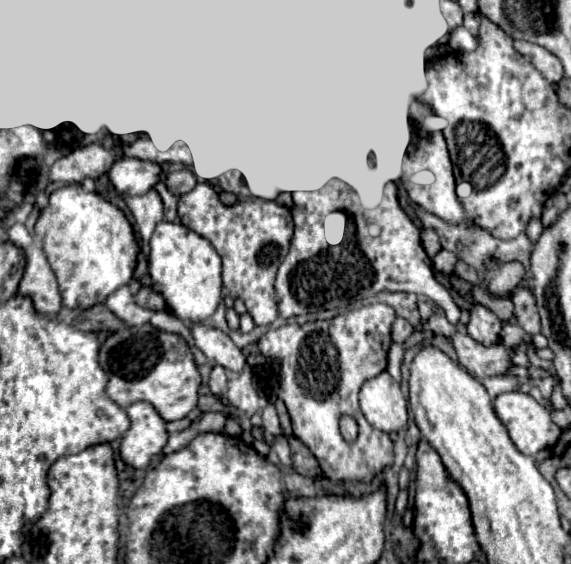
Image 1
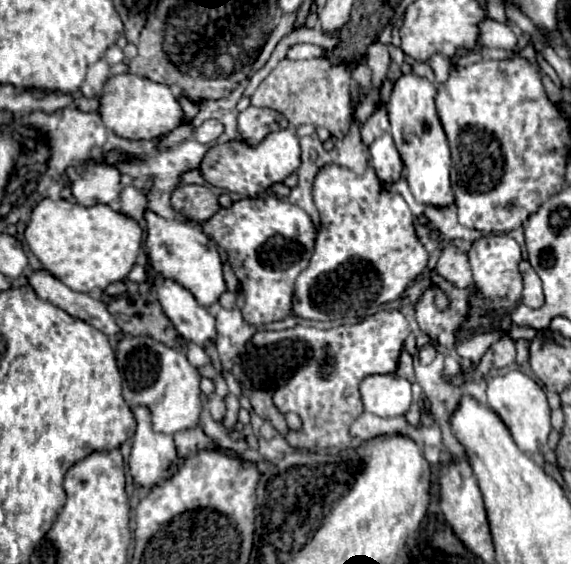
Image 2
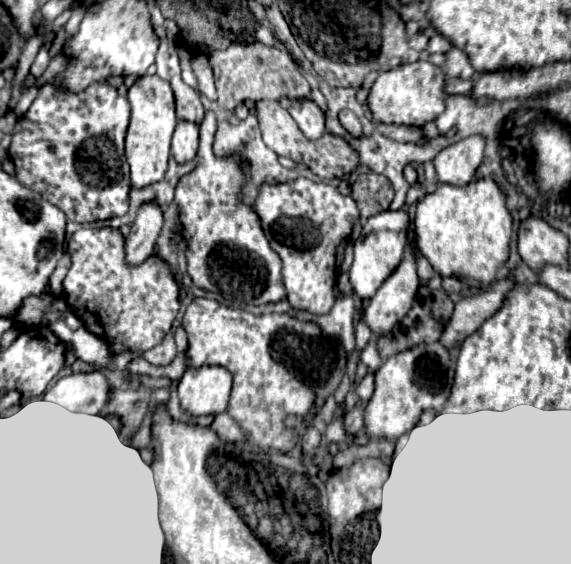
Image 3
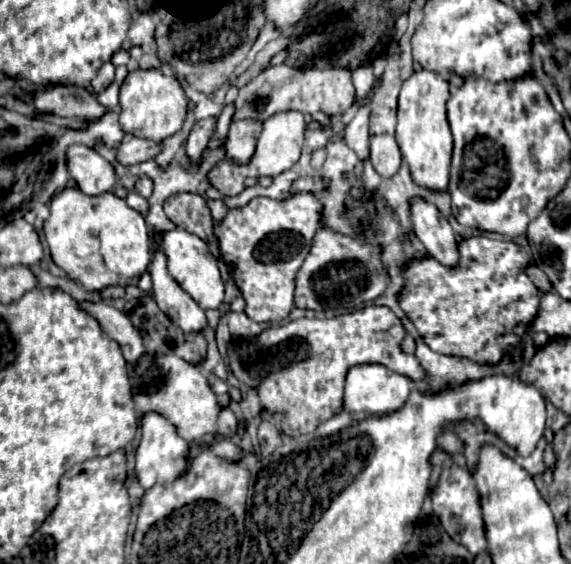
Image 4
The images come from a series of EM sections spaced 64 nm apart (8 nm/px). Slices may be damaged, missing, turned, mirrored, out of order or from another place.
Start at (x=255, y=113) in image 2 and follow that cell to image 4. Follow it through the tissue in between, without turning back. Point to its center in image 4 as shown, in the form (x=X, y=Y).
(x=240, y=142)

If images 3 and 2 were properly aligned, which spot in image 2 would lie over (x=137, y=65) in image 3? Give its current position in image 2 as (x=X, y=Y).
(x=425, y=58)

